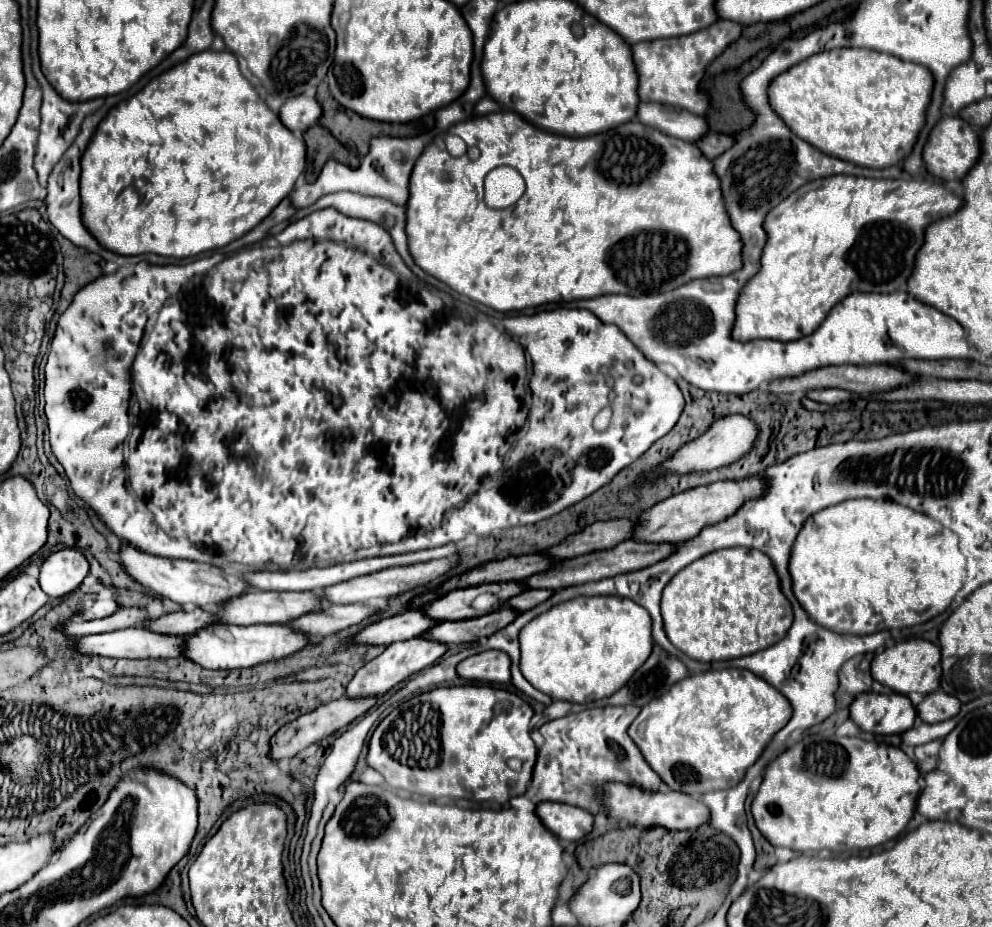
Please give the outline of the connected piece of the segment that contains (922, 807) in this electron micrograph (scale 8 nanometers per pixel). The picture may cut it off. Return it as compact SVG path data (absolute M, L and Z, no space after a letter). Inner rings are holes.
M942 769L926 773L926 787L920 791L920 797L916 801L916 811L920 815L926 819L956 821L964 805L966 797Z

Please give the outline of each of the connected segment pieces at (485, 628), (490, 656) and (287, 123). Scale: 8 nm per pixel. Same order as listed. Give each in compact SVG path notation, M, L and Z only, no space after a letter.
M502 607L500 611L492 611L488 615L482 615L480 619L468 619L468 621L456 621L456 623L438 623L430 631L424 631L420 639L436 641L442 645L462 645L462 643L474 643L480 637L488 637L496 633L498 629L506 627L518 613L514 613L508 607Z
M482 651L464 659L456 667L458 675L468 681L508 683L510 681L510 659L504 651Z
M300 95L296 99L288 99L278 111L280 121L294 135L302 135L310 125L314 125L318 121L320 115L322 115L320 103L312 97L306 97L306 95Z

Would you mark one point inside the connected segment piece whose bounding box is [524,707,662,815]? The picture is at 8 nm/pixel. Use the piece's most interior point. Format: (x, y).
(581, 752)

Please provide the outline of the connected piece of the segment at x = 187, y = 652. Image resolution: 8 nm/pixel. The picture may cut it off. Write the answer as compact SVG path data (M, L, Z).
M210 623L208 627L182 637L184 639L184 657L202 665L204 669L240 669L254 667L258 663L266 663L272 659L280 659L300 651L310 637L292 631L286 625L226 625L226 623Z

